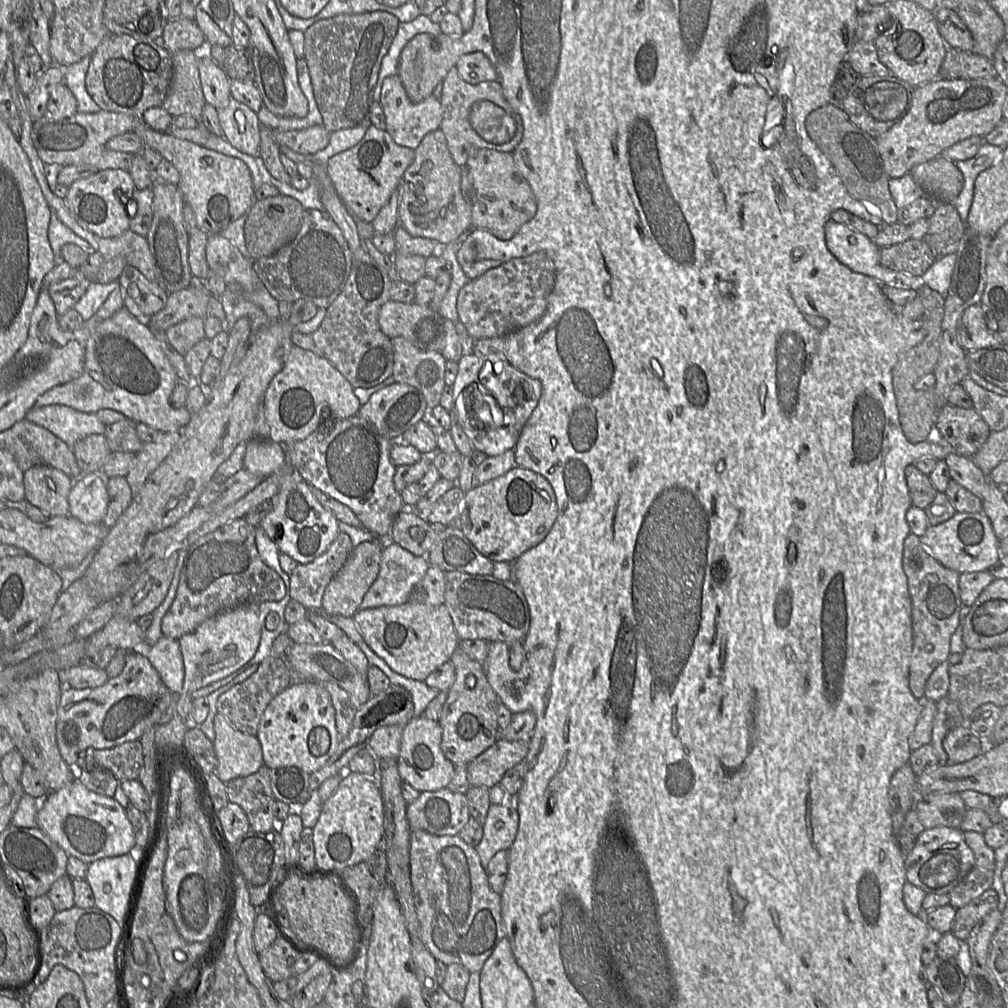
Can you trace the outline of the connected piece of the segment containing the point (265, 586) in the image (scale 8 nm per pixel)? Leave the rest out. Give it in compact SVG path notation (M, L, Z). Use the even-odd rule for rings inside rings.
M244 518L235 519L220 526L219 528L212 531L211 533L203 536L187 549L187 552L184 558L183 567L180 573L180 579L179 579L175 598L169 610L167 611L167 613L164 615L162 619L162 623L161 623L162 636L178 640L183 635L193 632L204 621L220 613L223 613L225 611L234 609L242 605L248 605L248 604L259 605L260 603L265 601L278 602L284 598L286 594L286 585L282 580L282 578L279 576L279 574L275 570L267 566L261 559L255 543L255 530L256 528L248 524Z

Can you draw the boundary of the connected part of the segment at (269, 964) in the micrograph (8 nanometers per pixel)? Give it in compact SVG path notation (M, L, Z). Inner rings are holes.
M280 934L274 942L259 954L265 975L274 983L293 975L297 960L297 948L285 935Z

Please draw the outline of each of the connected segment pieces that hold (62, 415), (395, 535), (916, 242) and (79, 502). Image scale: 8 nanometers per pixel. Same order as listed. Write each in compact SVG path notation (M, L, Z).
M61 404L33 407L24 419L46 428L70 447L88 435L105 434L106 431L106 425L97 418L96 413L81 412Z
M413 507L404 508L394 519L389 539L415 556L426 556L441 531L449 525L433 524L414 513Z
M914 238L880 248L879 254L883 266L916 277L921 277L937 259L924 239Z
M93 472L74 479L68 502L69 516L83 523L102 523L109 504L105 476Z

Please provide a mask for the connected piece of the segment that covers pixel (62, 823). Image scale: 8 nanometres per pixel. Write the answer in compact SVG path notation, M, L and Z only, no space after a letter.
M77 780L49 792L41 802L36 821L38 828L69 856L87 864L101 858L127 854L135 846L135 835L126 809L113 797L95 793Z

